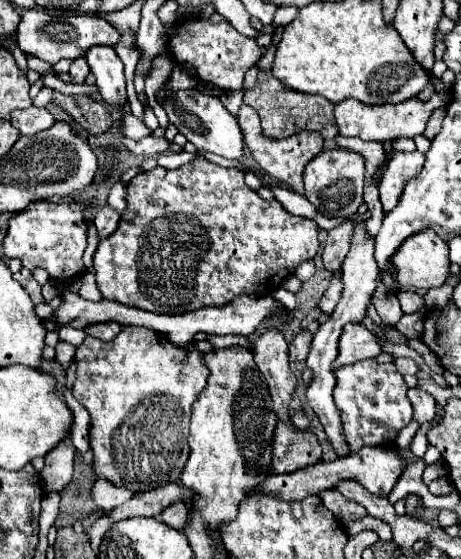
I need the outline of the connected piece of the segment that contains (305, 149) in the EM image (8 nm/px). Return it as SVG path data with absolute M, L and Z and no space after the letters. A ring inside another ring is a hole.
M249 106L239 108L237 122L239 122L241 132L245 136L247 148L251 150L251 154L257 160L257 164L261 166L261 170L265 174L269 174L271 178L277 178L277 180L285 182L293 192L303 196L305 194L303 192L303 168L311 158L315 158L315 154L319 154L323 150L323 138L315 136L315 132L299 132L295 136L289 136L287 140L267 140L267 138L261 136L257 112L253 108L249 108Z

